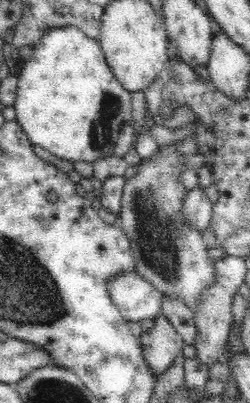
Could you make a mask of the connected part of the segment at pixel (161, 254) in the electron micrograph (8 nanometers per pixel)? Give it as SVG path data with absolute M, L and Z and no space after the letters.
M174 143L158 146L158 150L150 158L142 159L142 162L138 164L138 175L130 180L125 180L117 223L130 241L130 250L137 273L151 282L154 288L162 293L162 296L180 297L184 301L184 305L188 305L192 309L195 316L197 298L201 290L215 281L213 266L216 260L211 259L208 255L210 248L202 241L201 232L188 226L187 222L183 222L179 217L185 192L188 190L180 185L180 174L184 172L183 156L185 154L177 152L173 145Z

